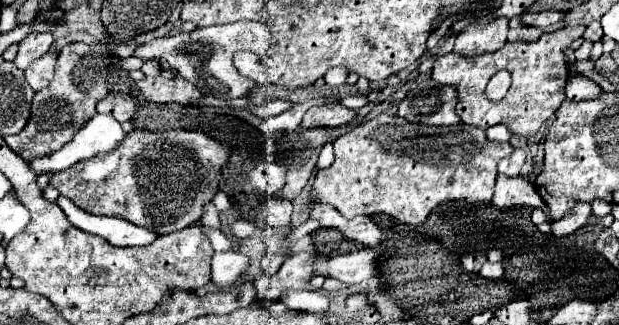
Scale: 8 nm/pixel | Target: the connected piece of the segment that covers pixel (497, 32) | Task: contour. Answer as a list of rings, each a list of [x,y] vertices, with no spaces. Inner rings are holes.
[[[495,19],[487,25],[473,23],[455,37],[455,53],[463,57],[495,53],[507,43],[507,19]]]

